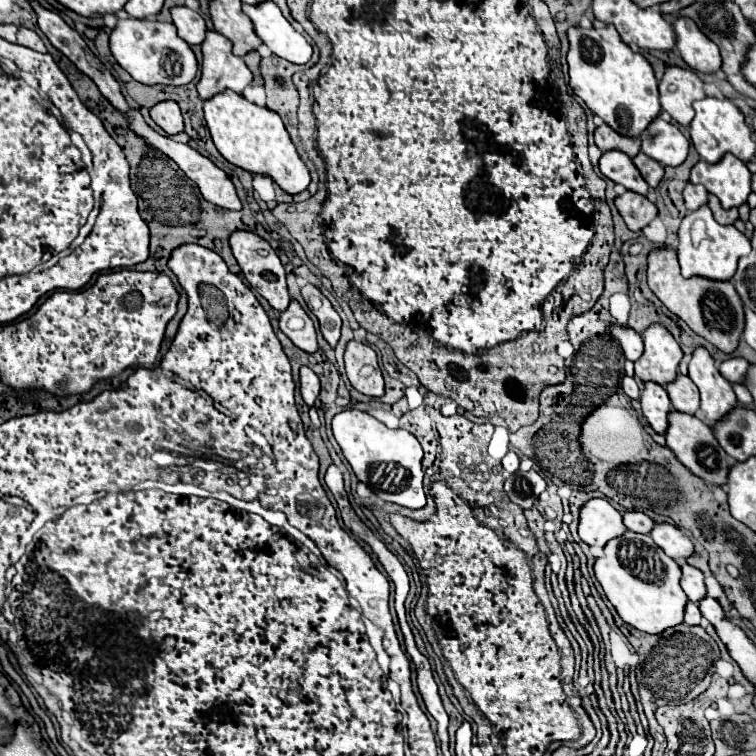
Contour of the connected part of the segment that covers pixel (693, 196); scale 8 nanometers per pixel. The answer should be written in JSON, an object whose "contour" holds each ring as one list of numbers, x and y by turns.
{"contour":[[687,182,685,190,683,190,683,198,685,198,687,210,697,210,699,206,707,204,707,192,705,192,705,188,701,188,699,184]]}

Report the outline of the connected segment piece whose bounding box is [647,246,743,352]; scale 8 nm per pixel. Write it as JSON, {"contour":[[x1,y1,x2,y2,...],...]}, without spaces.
{"contour":[[667,246,653,248,649,252,647,278,649,278,649,288,655,292,655,296,673,314,685,320,695,334,703,336,723,352,733,352,737,348,737,342,743,332,743,304,731,282,705,280,705,276,683,278,677,264,677,250]]}

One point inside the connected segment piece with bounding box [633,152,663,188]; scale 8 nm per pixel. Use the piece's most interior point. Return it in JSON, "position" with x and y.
{"position":[652,172]}

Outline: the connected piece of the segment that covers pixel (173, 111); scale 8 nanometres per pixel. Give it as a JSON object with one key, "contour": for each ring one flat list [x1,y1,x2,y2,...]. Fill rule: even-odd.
{"contour":[[165,100,165,102,157,102,151,108,151,118,155,120,157,126,161,126,169,136,177,134,183,130,183,118,181,118,181,110,179,104,175,100]]}

